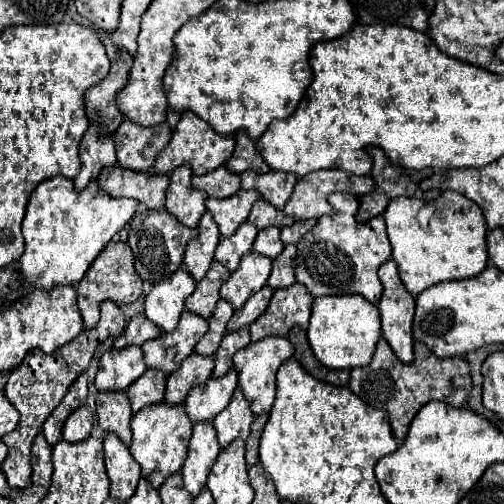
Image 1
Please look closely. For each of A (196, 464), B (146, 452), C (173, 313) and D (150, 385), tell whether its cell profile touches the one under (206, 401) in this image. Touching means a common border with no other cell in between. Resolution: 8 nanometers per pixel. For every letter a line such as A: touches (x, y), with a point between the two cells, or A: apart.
A: touches (203, 420)
B: touches (187, 414)
C: apart
D: apart

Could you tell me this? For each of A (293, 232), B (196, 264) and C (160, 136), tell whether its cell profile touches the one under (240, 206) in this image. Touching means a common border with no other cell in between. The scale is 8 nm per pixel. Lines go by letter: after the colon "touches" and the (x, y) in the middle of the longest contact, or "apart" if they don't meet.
A: apart
B: touches (215, 221)
C: apart

